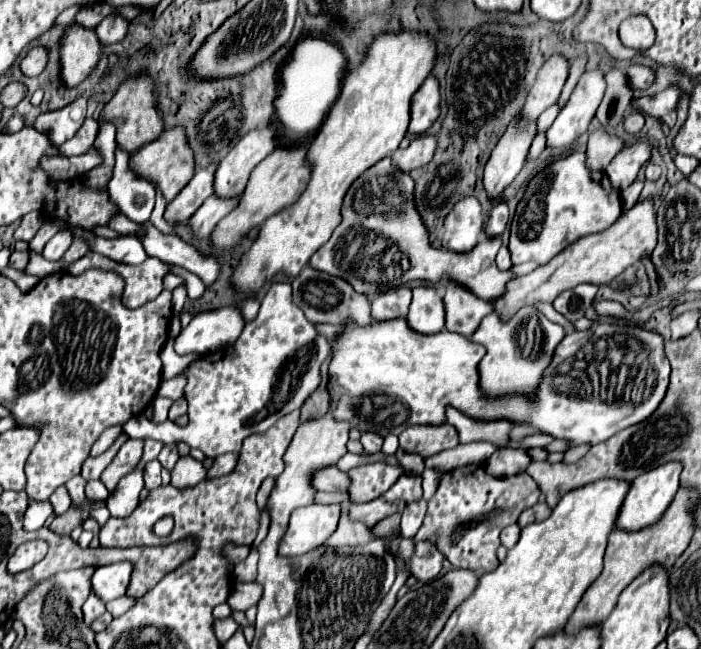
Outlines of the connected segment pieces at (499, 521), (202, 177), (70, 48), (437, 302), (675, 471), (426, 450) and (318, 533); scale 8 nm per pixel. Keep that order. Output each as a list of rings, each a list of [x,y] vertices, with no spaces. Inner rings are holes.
[[[483,465],[453,469],[441,477],[437,493],[429,499],[425,521],[413,537],[413,543],[433,543],[445,559],[449,559],[453,569],[471,569],[477,573],[493,571],[499,565],[495,551],[501,545],[501,529],[517,523],[519,513],[525,507],[533,507],[539,495],[541,491],[537,483],[527,473],[497,479],[485,473]]]
[[[203,167],[193,175],[193,179],[181,189],[181,193],[167,205],[165,221],[187,221],[203,205],[203,201],[215,193],[215,169],[217,167]]]
[[[73,23],[65,37],[61,47],[61,79],[67,87],[75,87],[83,79],[87,79],[101,59],[103,45],[95,37],[91,29],[79,27]]]
[[[433,287],[413,289],[413,301],[409,307],[407,323],[421,335],[433,335],[445,329],[445,307],[443,299]]]
[[[677,461],[665,463],[661,467],[655,467],[653,471],[647,471],[645,475],[639,475],[631,483],[631,489],[623,501],[621,513],[617,517],[617,527],[625,529],[625,531],[639,531],[639,529],[659,521],[679,489],[679,475],[681,475],[681,463],[677,463]]]
[[[443,423],[437,427],[427,427],[427,425],[407,427],[399,435],[399,445],[407,453],[419,453],[421,457],[431,457],[437,455],[439,451],[457,447],[459,441],[457,441],[457,431],[449,423]]]
[[[307,505],[299,507],[291,513],[289,527],[285,537],[281,539],[279,555],[283,557],[299,557],[307,551],[319,547],[337,527],[339,523],[339,505]]]

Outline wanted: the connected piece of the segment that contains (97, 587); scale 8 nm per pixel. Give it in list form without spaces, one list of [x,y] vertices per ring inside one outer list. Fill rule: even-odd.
[[[129,561],[97,567],[93,575],[93,593],[105,603],[111,599],[123,597],[131,579],[131,571],[133,571],[133,565]]]

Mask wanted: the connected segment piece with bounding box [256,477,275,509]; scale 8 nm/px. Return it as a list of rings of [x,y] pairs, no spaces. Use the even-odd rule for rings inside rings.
[[[270,477],[265,479],[261,484],[256,495],[256,502],[259,508],[261,509],[265,508],[274,485],[275,485],[275,479]]]

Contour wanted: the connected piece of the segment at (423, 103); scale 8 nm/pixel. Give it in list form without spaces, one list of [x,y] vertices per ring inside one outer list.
[[[429,75],[421,89],[413,95],[411,107],[411,123],[409,133],[421,135],[439,119],[439,81],[435,75]]]

